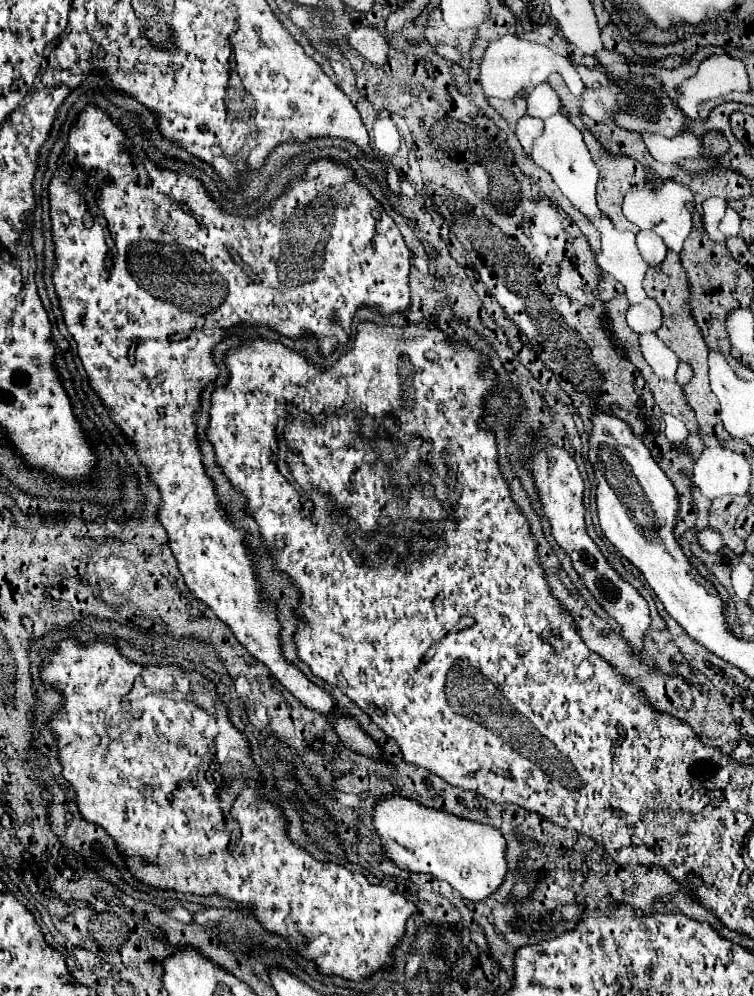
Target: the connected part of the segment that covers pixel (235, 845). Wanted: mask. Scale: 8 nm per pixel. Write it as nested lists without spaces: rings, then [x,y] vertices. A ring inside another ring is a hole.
[[[73,640],[59,642],[59,648],[55,654],[51,654],[47,660],[43,660],[41,666],[41,680],[45,686],[55,686],[63,692],[65,702],[61,712],[51,720],[53,734],[59,746],[59,762],[63,766],[65,780],[75,788],[77,792],[77,806],[81,816],[87,822],[103,826],[115,840],[117,848],[127,856],[129,868],[135,872],[135,878],[139,878],[145,884],[159,886],[159,888],[175,888],[179,892],[195,892],[195,894],[213,894],[219,892],[243,906],[253,906],[257,912],[257,918],[263,922],[263,926],[271,932],[277,932],[285,938],[289,938],[289,944],[303,954],[305,958],[311,958],[321,974],[335,974],[343,976],[347,980],[365,980],[375,970],[383,968],[385,964],[391,964],[389,952],[397,944],[397,940],[405,932],[407,918],[417,910],[411,902],[407,902],[401,894],[391,892],[383,886],[373,886],[367,882],[363,874],[353,874],[343,866],[331,864],[331,862],[317,862],[311,858],[303,848],[293,844],[285,834],[285,818],[281,810],[273,808],[271,804],[263,802],[259,798],[261,788],[257,778],[261,778],[259,770],[255,768],[253,760],[249,758],[249,744],[245,736],[231,726],[227,720],[227,710],[219,702],[215,694],[215,686],[205,680],[199,672],[181,672],[179,668],[167,668],[167,666],[155,666],[155,668],[143,668],[139,664],[131,664],[125,658],[119,656],[117,648],[111,644],[95,642],[91,646],[79,646]],[[225,784],[225,790],[229,790],[229,804],[219,804],[217,800],[217,788]]]

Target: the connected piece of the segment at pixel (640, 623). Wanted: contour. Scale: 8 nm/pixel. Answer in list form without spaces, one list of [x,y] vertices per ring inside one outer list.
[[[549,446],[547,450],[541,450],[533,460],[527,460],[527,466],[533,472],[535,486],[543,502],[543,514],[551,522],[551,532],[557,544],[571,556],[573,568],[583,576],[585,586],[591,590],[597,602],[607,610],[609,616],[613,616],[621,624],[623,636],[629,642],[629,646],[633,646],[633,652],[641,652],[643,636],[651,624],[647,602],[637,592],[637,588],[633,588],[623,576],[615,572],[615,568],[601,554],[599,546],[589,538],[587,526],[585,526],[585,506],[583,506],[585,488],[583,488],[583,480],[577,470],[577,464],[563,448]]]

